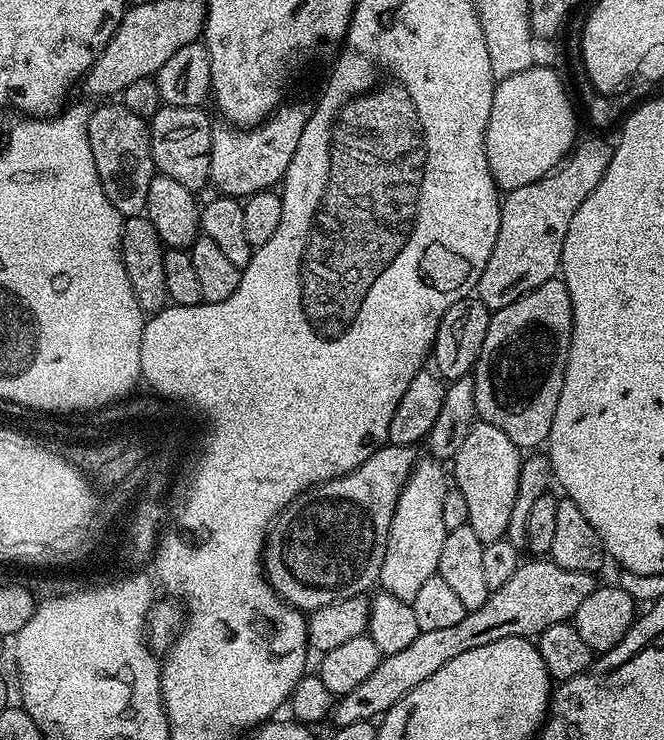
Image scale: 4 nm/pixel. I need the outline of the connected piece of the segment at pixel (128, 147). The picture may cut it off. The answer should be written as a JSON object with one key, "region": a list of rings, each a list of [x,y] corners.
{"region":[[[104,102],[101,108],[93,111],[88,123],[88,137],[90,150],[94,150],[94,166],[98,166],[98,178],[102,182],[102,190],[106,190],[106,198],[110,198],[112,205],[120,211],[120,215],[127,218],[141,215],[146,209],[146,194],[150,190],[150,182],[154,175],[152,162],[152,138],[150,124],[147,119],[134,114],[120,102]]]}

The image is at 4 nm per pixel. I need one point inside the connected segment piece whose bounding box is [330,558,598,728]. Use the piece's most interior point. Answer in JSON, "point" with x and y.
{"point":[540,594]}

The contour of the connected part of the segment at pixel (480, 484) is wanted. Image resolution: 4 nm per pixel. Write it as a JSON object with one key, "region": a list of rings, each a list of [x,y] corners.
{"region":[[[477,422],[472,425],[470,434],[466,434],[458,454],[450,461],[450,476],[454,486],[462,498],[466,498],[467,524],[484,545],[507,537],[510,514],[514,511],[514,498],[518,498],[521,459],[521,449],[510,442],[510,438],[506,438],[498,426]]]}

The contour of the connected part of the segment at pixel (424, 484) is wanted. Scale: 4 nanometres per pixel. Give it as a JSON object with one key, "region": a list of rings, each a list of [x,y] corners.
{"region":[[[431,458],[417,459],[406,486],[402,486],[402,494],[390,522],[386,554],[382,558],[378,581],[379,587],[394,594],[394,598],[411,602],[419,588],[438,573],[442,542],[446,542],[449,533],[446,526],[442,526],[442,502],[446,502],[449,487],[450,476],[445,465]]]}

